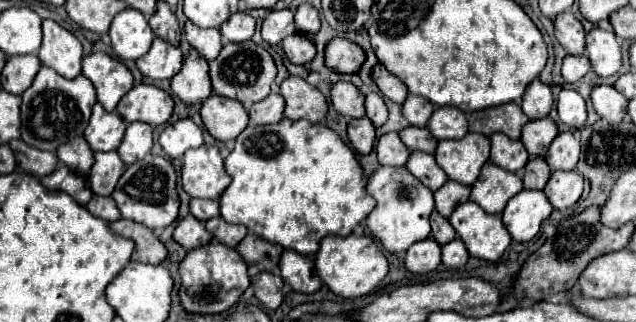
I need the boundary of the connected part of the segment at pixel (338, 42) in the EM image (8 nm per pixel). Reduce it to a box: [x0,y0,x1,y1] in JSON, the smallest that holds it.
[326,37,366,73]

